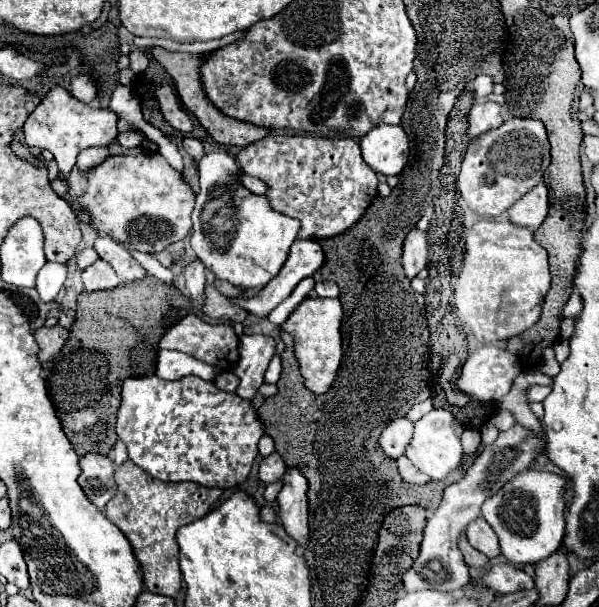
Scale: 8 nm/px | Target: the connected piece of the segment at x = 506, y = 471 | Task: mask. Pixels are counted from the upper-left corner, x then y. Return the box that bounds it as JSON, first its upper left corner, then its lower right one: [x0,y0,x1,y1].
[403,423,543,591]

